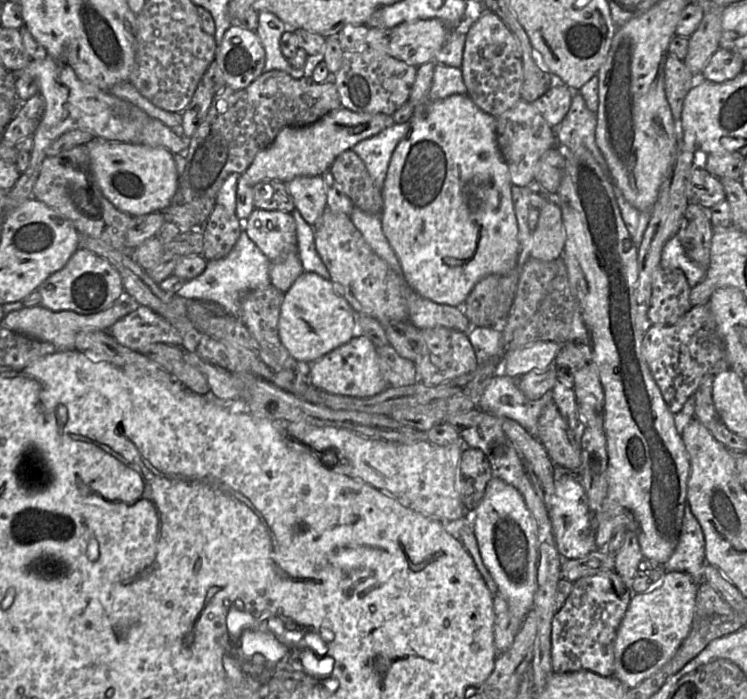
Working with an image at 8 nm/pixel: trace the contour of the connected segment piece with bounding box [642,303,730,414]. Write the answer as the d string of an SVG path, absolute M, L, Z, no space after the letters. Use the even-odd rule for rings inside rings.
M708 303L691 307L673 325L651 325L643 337L642 354L673 414L681 411L706 374L716 375L730 369L725 343Z

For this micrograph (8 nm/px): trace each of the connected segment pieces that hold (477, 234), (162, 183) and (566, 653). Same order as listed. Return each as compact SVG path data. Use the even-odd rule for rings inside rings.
M433 61L427 62L417 68L417 74L416 74L416 79L414 81L414 84L411 89L410 97L409 97L409 103L411 103L414 107L414 112L409 120L409 131L407 135L399 142L397 145L396 149L393 152L393 155L391 157L391 161L389 164L387 176L385 179L384 183L384 188L383 188L383 210L381 213L381 222L382 222L382 228L383 228L383 233L388 239L391 247L395 251L403 273L404 273L404 278L408 285L415 291L417 292L420 296L435 302L439 304L446 304L454 307L461 307L467 297L469 296L470 292L474 288L474 286L484 277L489 276L489 275L498 275L498 276L503 276L507 274L508 272L512 271L515 269L516 264L517 264L517 257L519 253L519 239L518 239L518 224L517 224L517 219L516 215L514 212L514 205L512 201L512 196L511 196L511 180L510 180L510 173L508 166L502 157L502 154L500 153L498 143L497 143L497 137L496 137L496 125L497 125L497 120L494 116L485 113L482 111L480 108L476 106L476 104L468 97L468 95L461 95L461 94L454 94L451 95L447 98L441 99L441 100L436 100L432 101L429 98L429 92L432 84L432 79L433 79L433 73L434 73L434 66L435 63Z
M99 137L86 145L96 182L105 198L118 210L135 217L160 212L171 205L179 189L180 176L174 155L168 149L110 142Z
M615 571L602 572L573 582L572 592L551 622L553 673L592 671L603 677L614 676L615 638L632 595L632 590Z

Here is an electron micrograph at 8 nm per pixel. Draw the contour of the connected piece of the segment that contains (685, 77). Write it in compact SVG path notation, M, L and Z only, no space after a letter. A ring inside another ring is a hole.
M670 53L665 62L664 85L666 98L670 105L673 118L679 123L684 99L688 92L695 86L694 74L688 70L682 60Z

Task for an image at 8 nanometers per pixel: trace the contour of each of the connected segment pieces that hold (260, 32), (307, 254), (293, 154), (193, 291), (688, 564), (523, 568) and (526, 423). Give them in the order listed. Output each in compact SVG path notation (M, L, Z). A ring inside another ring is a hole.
M268 11L258 12L258 19L257 35L266 55L264 72L279 70L286 72L295 79L303 78L305 68L293 68L281 52L280 41L282 35L290 28L275 14Z
M295 209L292 212L297 226L298 254L301 259L304 272L313 272L326 280L331 280L330 273L321 260L315 246L315 230Z
M341 106L310 126L284 127L274 142L256 155L246 171L246 179L254 188L263 180L287 183L296 177L323 176L341 153L394 124L390 115L359 114Z
M242 230L231 252L222 259L207 261L206 268L202 274L190 280L184 280L172 274L159 283L158 286L165 293L179 296L186 300L214 302L223 308L226 314L240 317L243 295L271 284L271 264L272 262L249 238L247 232Z
M686 502L678 544L664 566L667 572L685 572L692 577L694 582L700 584L704 580L705 564L704 534L689 503Z
M491 477L473 516L473 531L484 566L507 602L510 614L524 620L537 589L538 539L535 520L514 486Z
M498 373L477 400L477 408L515 420L530 435L537 437L539 417L544 407L551 401L553 400L550 392L535 400L526 398L518 388L516 378Z

